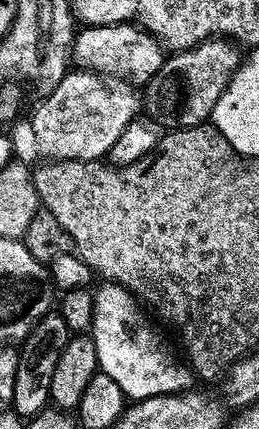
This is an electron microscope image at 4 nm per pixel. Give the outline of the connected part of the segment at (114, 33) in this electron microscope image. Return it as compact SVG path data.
M127 24L124 26L91 26L83 29L74 39L73 61L78 62L83 71L113 76L118 80L129 80L131 83L149 83L156 77L160 68L164 68L168 51L157 38L151 36L141 26Z

